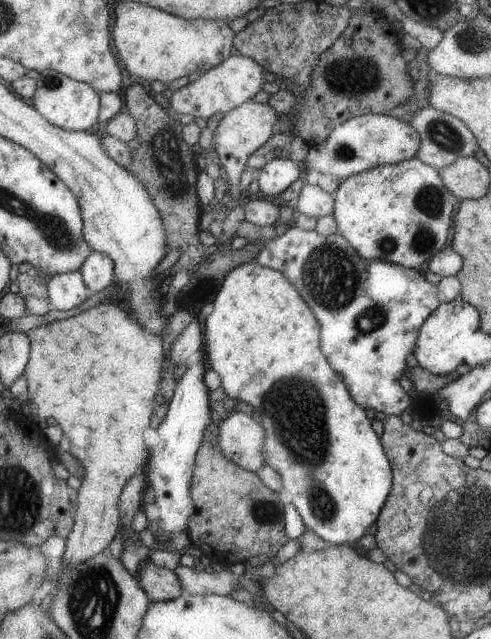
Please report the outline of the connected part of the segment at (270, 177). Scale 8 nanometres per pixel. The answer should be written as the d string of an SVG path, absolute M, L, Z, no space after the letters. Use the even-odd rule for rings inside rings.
M275 158L265 164L257 174L259 196L275 198L280 196L299 176L304 176L296 162L291 159Z

